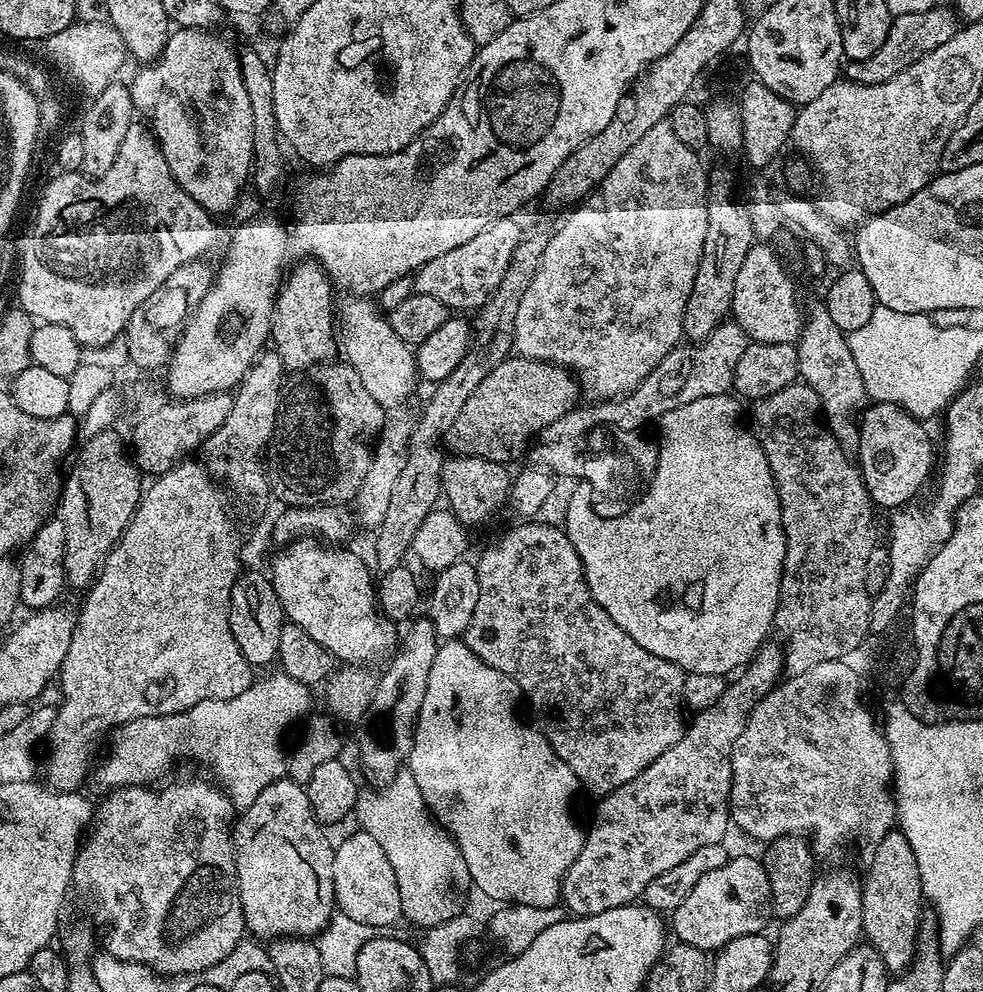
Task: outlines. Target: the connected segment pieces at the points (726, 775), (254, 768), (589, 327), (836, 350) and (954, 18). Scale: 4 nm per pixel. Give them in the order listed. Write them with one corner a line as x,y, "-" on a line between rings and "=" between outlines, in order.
764,643
752,655
752,659
735,677
737,680
725,687
722,698
718,698
714,706
691,717
682,738
678,738
666,754
654,758
654,762
650,762
638,778
630,778
626,786
618,786
618,790
597,803
600,805
592,816
592,825
584,832
582,850
578,858
574,858
560,887
562,904
569,908
572,916
602,914
602,910
614,910
623,904
639,901
646,886
658,874
666,874
666,870
672,870
678,862
684,862
690,854
694,854
694,850
720,843
730,823
728,795
732,785
732,747
734,742
738,742
738,734
742,734
756,703
780,683
786,672
784,649
779,643
772,643
=
283,670
275,671
261,680
260,677
253,679
252,685
242,690
238,698
203,700
198,702
198,706
182,710
178,714
134,718
134,722
115,729
110,736
112,749
109,750
108,757
101,764
99,761
90,772
90,785
97,792
97,797
105,797
115,788
129,788
135,784
155,785
165,779
163,776
171,770
175,760
197,760
212,771
211,779
224,789
224,793
232,800
233,809
249,808
254,798
258,798
258,794
266,790
266,786
270,786
275,780
285,779
288,761
286,748
280,745
280,739
295,720
303,721
309,715
308,707
312,704
312,696
308,693
311,692
309,685
298,682
=
661,122
656,124
606,174
606,178
596,187
595,192
584,197
567,213
568,217
560,224
557,232
549,235
546,250
542,250
542,262
538,262
538,270
534,270
534,278
530,286
526,286
526,294
522,294
522,303
518,305
518,314
514,314
515,351
531,360
541,360
546,364
556,364
560,368
567,368
573,373
585,397
593,401
615,400
626,396
636,389
639,384
670,354
672,349
681,343
682,314
686,310
686,298
690,298
690,289
694,287
694,274
698,274
698,262
702,258
702,246
706,246
706,218
708,217
708,173
706,164
699,160
697,149
678,142
678,134
674,134
671,124
=
823,302
807,305
804,312
802,334
795,343
798,350
798,366
800,380
809,384
818,394
823,419
828,429
834,434
838,446
850,457
860,455
860,417
869,403
868,391
862,382
862,374
858,374
858,365
854,363
854,354
850,354
850,346
845,332
834,326
830,314
=
941,6
918,14
902,14
895,17
890,26
890,34
886,34
886,42
882,42
882,46
878,46
878,50
870,54
870,58
847,61
847,79
859,84
886,82
894,78
894,74
906,70
906,66
918,62
918,58
930,54
930,50
938,50
942,42
950,42
950,38
954,38
954,34
960,31
962,24
957,13
951,7
948,8

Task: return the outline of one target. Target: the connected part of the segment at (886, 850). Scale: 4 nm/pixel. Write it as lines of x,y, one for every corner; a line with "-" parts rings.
893,830
875,841
868,873
862,876
862,936
882,958
889,973
899,974
912,963
916,955
918,929
922,919
920,904
924,887
914,862
914,850
899,830

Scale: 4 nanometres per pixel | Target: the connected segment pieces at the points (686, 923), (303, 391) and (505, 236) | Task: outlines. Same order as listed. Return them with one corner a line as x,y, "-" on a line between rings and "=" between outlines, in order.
734,857
698,878
694,890
671,913
670,928
676,931
679,943
712,954
734,938
763,933
771,916
770,878
766,878
763,863
754,857
=
329,362
327,364
315,364
304,369
295,377
296,380
287,385
282,396
280,406
280,419
276,422
276,432
272,435
272,443
266,449
266,471
268,473
268,486
271,495
277,496
284,506
289,508
298,507
318,507
322,504
343,504
355,501
358,490
362,486
362,478
366,478
366,470
370,470
372,461
372,450
379,437
380,431
384,429
386,423
386,410
378,402
374,402
374,397
366,391
366,386
362,378
358,378
358,370
350,366
347,362
=
503,216
498,222
491,224
482,234
474,234
470,242
462,242
455,250
441,254
438,258
430,258
414,274
415,291
430,294
430,298
438,298
450,310
469,308
475,310
487,302
490,294
502,282
502,274
506,274
506,266
510,266
510,258
514,258
514,250
520,245
522,231
517,221
510,216

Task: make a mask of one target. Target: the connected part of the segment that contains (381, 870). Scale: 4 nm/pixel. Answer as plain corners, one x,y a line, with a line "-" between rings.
363,830
355,831
333,849
332,873
337,909
371,930
382,930
385,929
382,927
399,921
403,915
398,880
378,842

